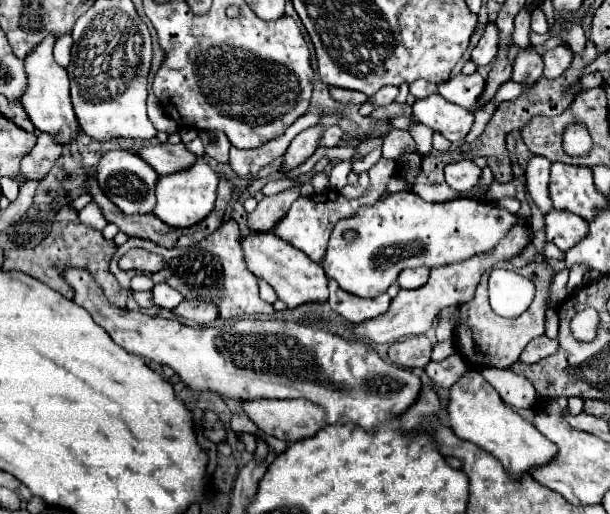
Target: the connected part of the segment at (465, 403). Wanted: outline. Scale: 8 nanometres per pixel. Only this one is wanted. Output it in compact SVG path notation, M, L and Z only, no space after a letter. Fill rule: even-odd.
M469 370L463 378L459 378L459 382L455 382L455 386L451 386L445 410L455 436L469 440L499 458L507 472L515 478L535 464L547 464L557 454L557 446L549 442L531 422L523 420L513 408L509 408L477 370Z

